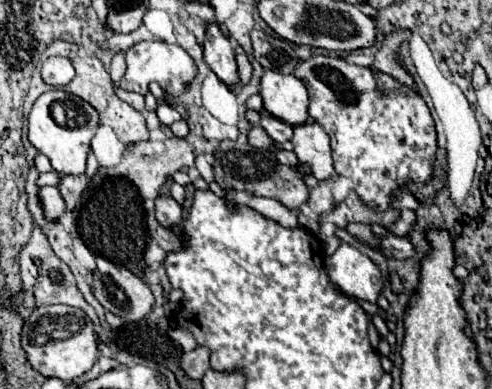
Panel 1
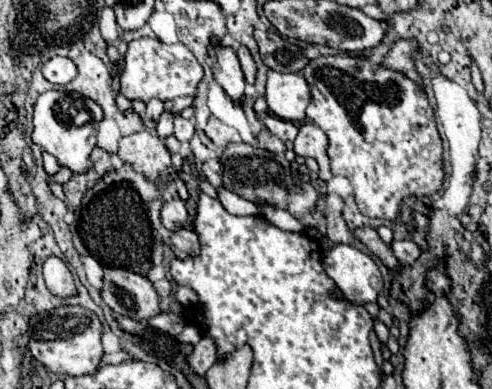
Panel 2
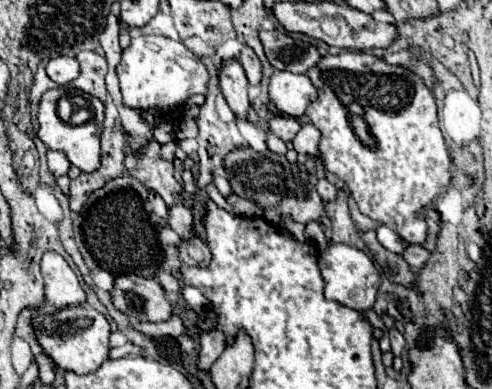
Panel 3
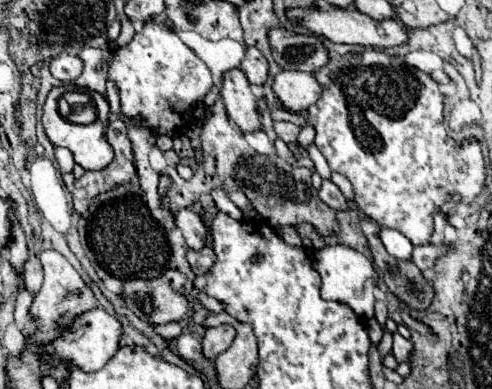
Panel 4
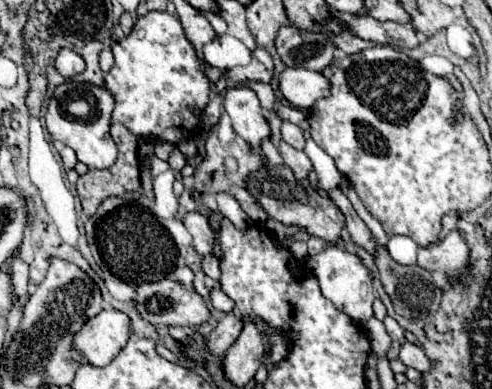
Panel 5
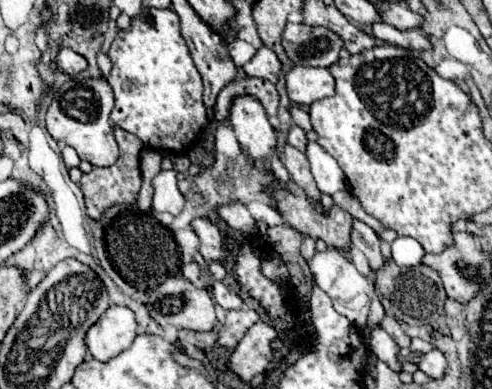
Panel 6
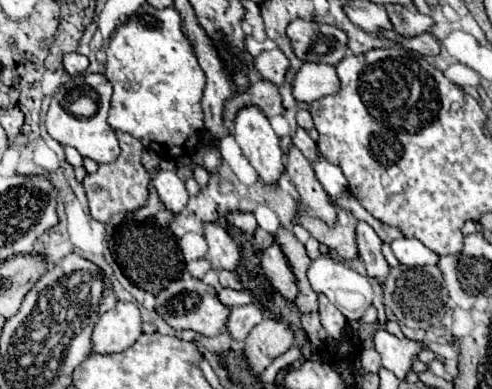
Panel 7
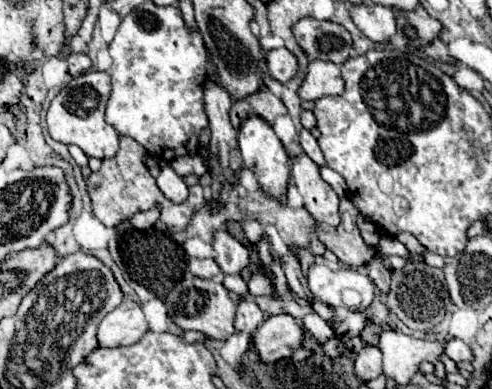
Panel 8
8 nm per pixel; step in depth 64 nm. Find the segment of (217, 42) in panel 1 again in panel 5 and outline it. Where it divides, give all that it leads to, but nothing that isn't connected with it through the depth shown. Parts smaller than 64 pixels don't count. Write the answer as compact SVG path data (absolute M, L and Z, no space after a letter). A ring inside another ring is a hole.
M226 88L224 108L232 118L236 134L244 138L252 148L260 148L262 140L270 138L270 126L262 114L258 96L250 88Z

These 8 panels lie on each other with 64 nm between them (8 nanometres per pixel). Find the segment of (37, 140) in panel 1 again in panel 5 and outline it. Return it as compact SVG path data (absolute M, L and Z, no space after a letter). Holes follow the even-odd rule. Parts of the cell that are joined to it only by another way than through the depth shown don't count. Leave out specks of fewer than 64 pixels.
M64 86L56 88L50 104L48 104L48 112L46 112L46 128L52 136L52 140L60 140L64 142L66 146L70 146L78 160L84 162L88 168L110 168L114 162L116 162L116 144L110 136L110 121L112 112L100 112L96 120L92 122L84 122L84 120L72 120L72 118L66 118L64 116L64 110L62 106L58 104L58 96L64 94Z

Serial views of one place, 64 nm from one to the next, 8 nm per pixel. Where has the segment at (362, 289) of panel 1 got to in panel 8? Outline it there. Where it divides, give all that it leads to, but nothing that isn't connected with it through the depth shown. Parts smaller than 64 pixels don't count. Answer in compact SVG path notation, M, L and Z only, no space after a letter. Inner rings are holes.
M318 262L310 268L308 284L314 298L334 308L344 306L352 312L368 308L374 298L372 280L352 268L342 268L334 272L326 264Z

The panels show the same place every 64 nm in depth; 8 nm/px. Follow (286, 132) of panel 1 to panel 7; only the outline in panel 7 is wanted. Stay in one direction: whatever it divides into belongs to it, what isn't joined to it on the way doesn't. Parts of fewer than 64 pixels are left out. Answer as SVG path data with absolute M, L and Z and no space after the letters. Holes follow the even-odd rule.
M298 128L296 130L296 136L294 136L294 146L308 158L308 160L316 160L318 158L318 148L316 148L316 142L308 136L308 132L304 128Z

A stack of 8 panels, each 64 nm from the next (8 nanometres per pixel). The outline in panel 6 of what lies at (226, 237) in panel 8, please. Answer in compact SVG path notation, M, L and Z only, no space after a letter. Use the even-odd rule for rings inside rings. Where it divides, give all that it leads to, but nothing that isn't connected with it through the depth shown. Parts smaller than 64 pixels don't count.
M196 218L192 226L200 238L200 252L204 260L206 262L224 262L228 256L228 250L224 248L224 238L218 226L212 224L208 218Z

